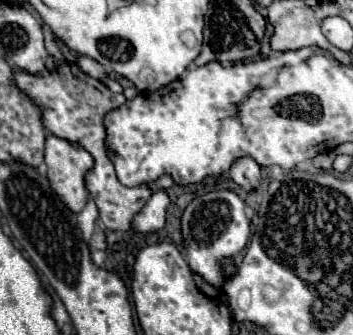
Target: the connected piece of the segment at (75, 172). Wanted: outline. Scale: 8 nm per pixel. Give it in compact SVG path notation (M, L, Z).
M49 134L45 142L45 164L47 178L55 194L69 210L79 212L89 200L83 176L93 166L91 154L79 144L71 144Z

